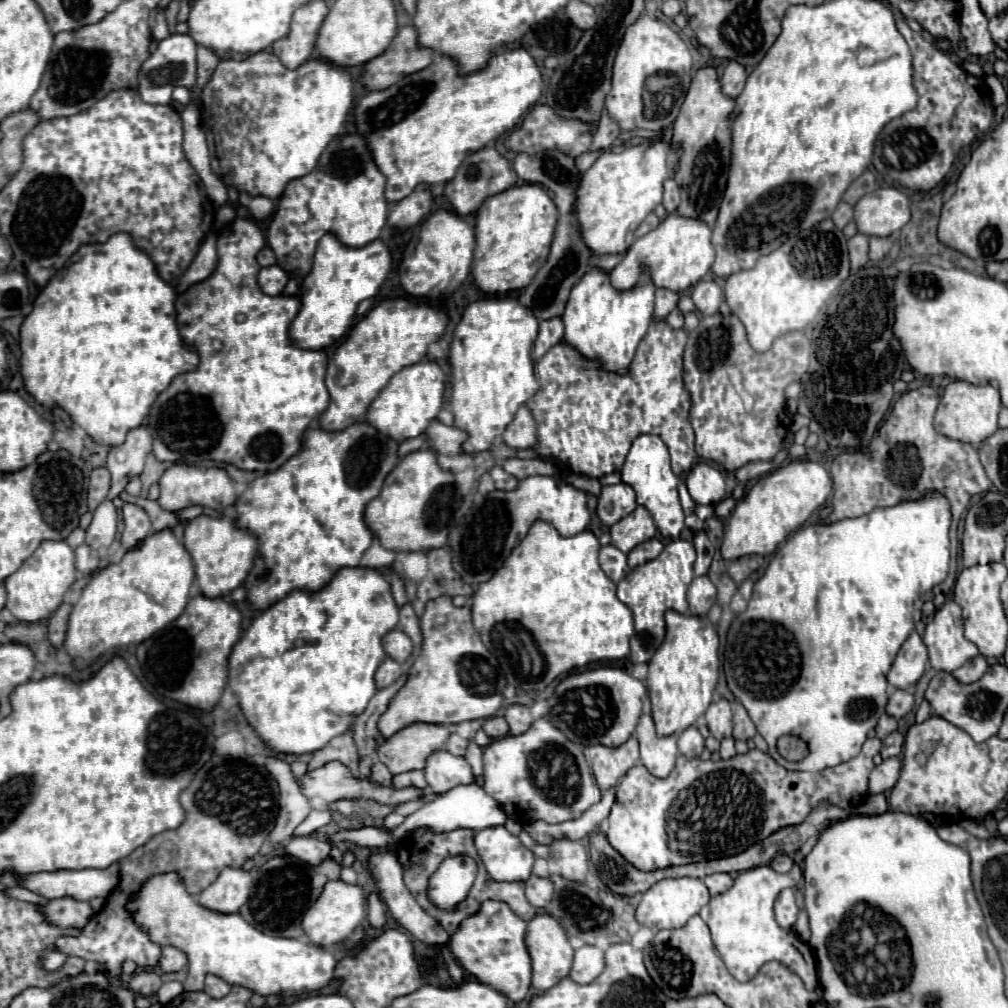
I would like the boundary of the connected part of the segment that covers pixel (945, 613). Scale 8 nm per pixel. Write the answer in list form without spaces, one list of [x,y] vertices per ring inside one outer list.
[[[946,601],[934,613],[924,629],[922,641],[928,647],[930,665],[936,671],[952,673],[978,655],[978,647],[962,633],[962,609],[954,601]]]

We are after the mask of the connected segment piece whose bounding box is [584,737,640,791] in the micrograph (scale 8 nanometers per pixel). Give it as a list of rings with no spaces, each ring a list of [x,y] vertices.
[[[630,737],[624,745],[614,747],[614,749],[608,749],[602,745],[586,747],[584,755],[602,791],[616,787],[618,781],[626,775],[626,771],[634,767],[640,759],[636,737]]]

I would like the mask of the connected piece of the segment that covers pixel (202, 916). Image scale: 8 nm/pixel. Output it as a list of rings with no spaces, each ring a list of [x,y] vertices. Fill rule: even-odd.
[[[176,873],[154,875],[136,899],[128,903],[128,909],[134,911],[136,923],[148,931],[152,941],[174,945],[188,955],[186,991],[202,991],[206,973],[218,975],[230,985],[246,987],[262,997],[300,997],[322,991],[336,981],[334,969],[338,961],[330,951],[306,945],[302,939],[270,937],[246,923],[238,913],[222,915],[200,907],[198,901],[186,893]]]

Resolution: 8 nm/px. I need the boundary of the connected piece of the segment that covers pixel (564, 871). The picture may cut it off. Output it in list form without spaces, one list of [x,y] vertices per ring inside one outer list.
[[[554,841],[550,845],[550,859],[558,865],[562,877],[566,877],[568,881],[586,883],[590,857],[580,841]]]

